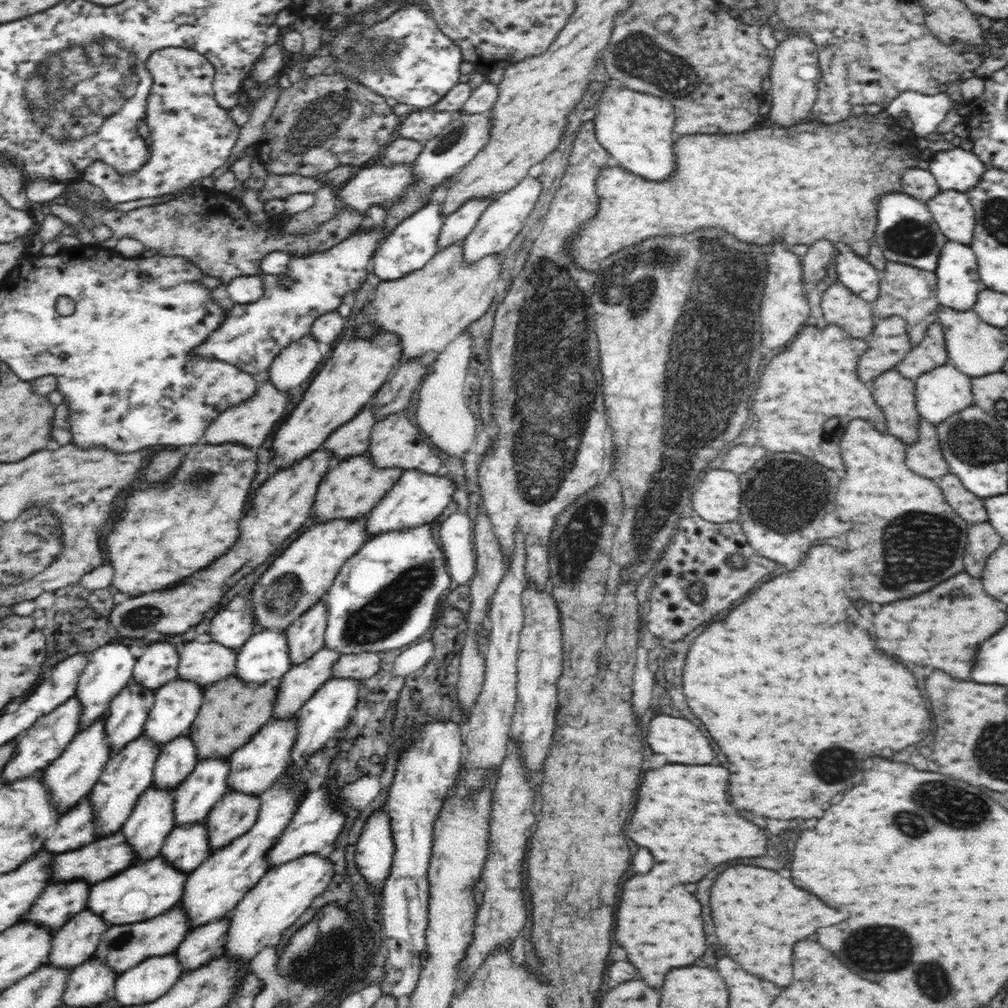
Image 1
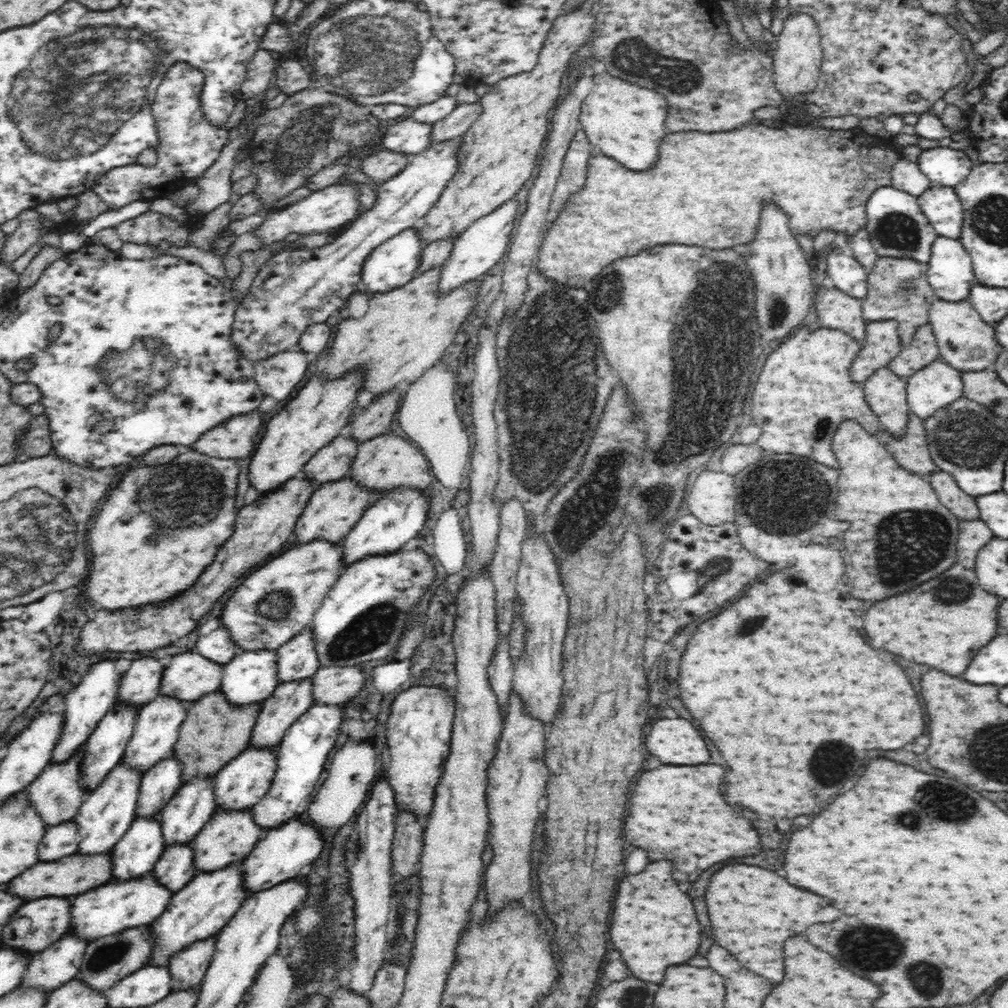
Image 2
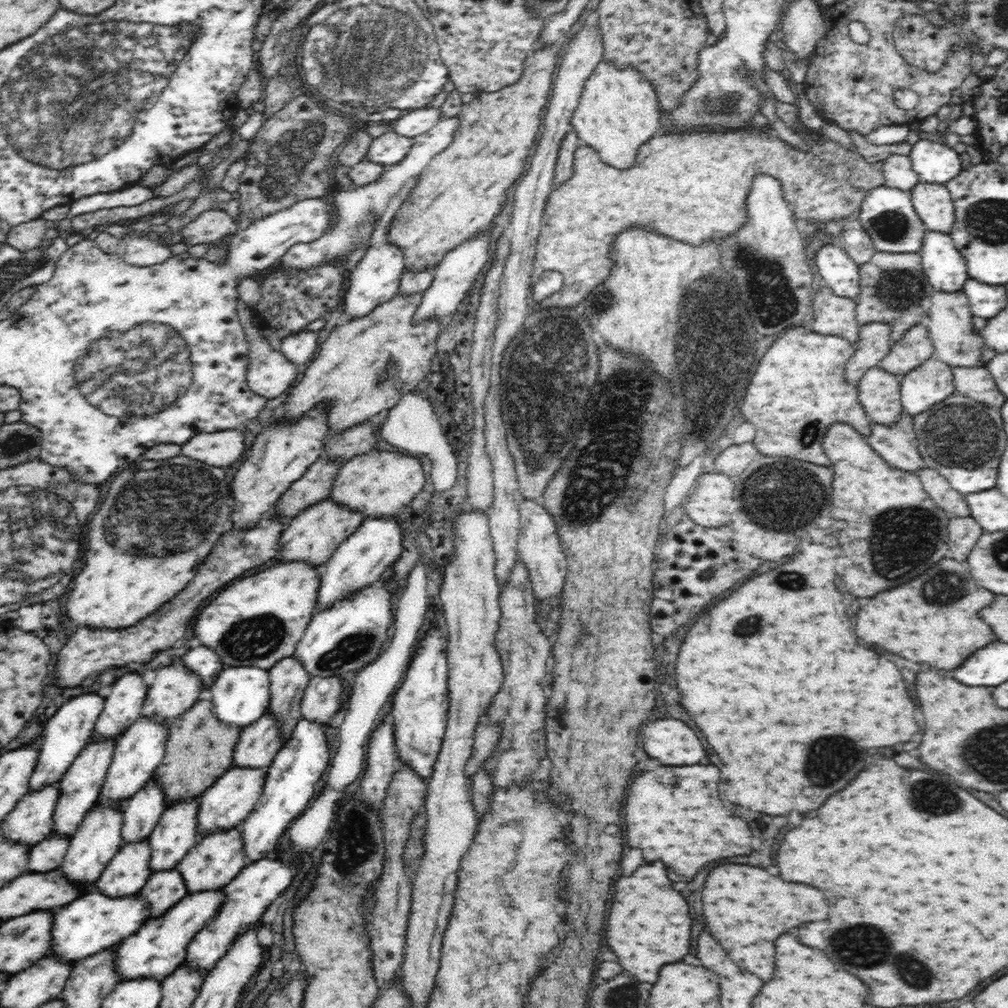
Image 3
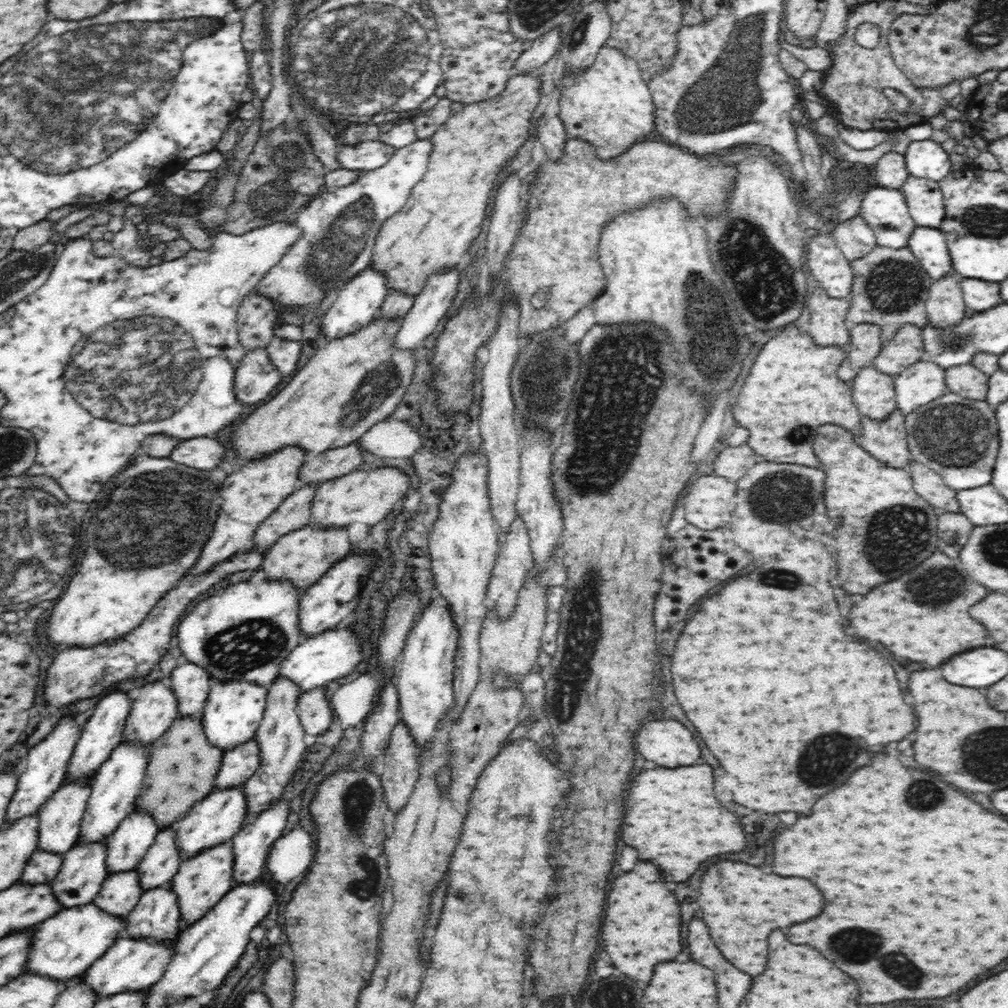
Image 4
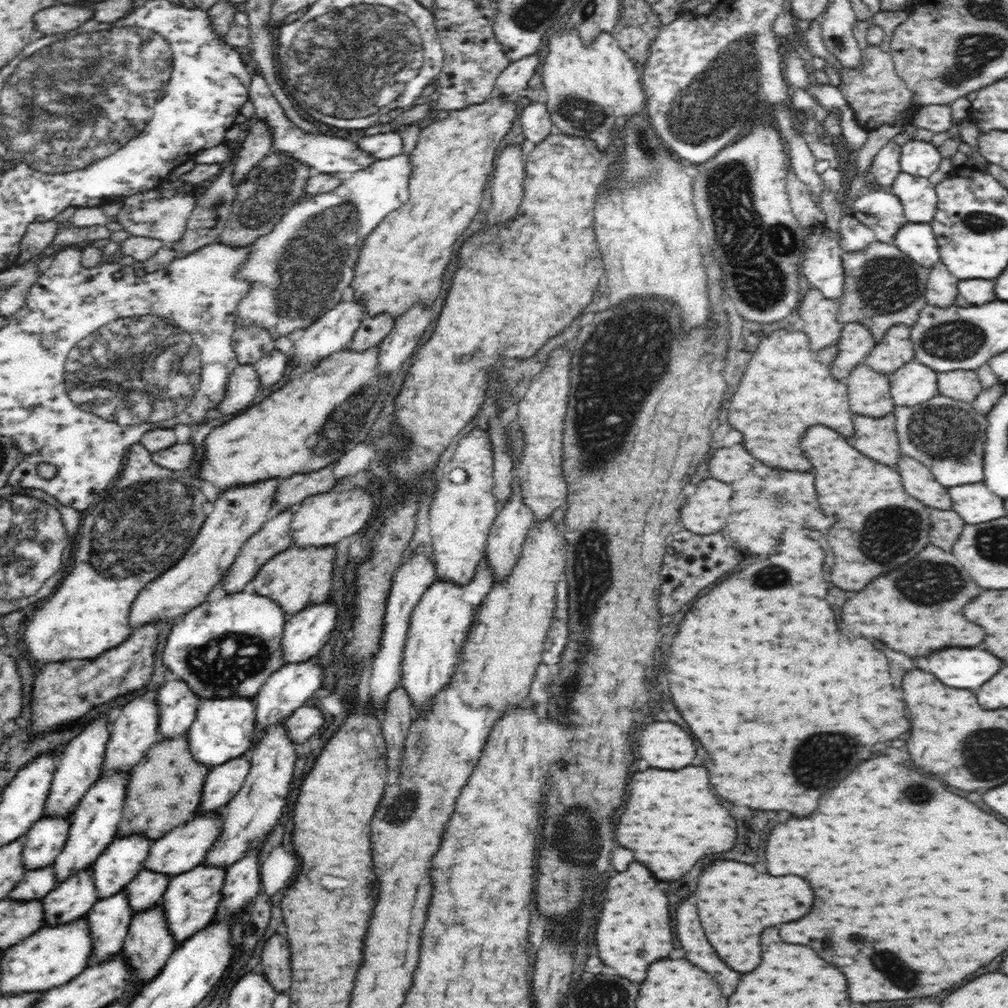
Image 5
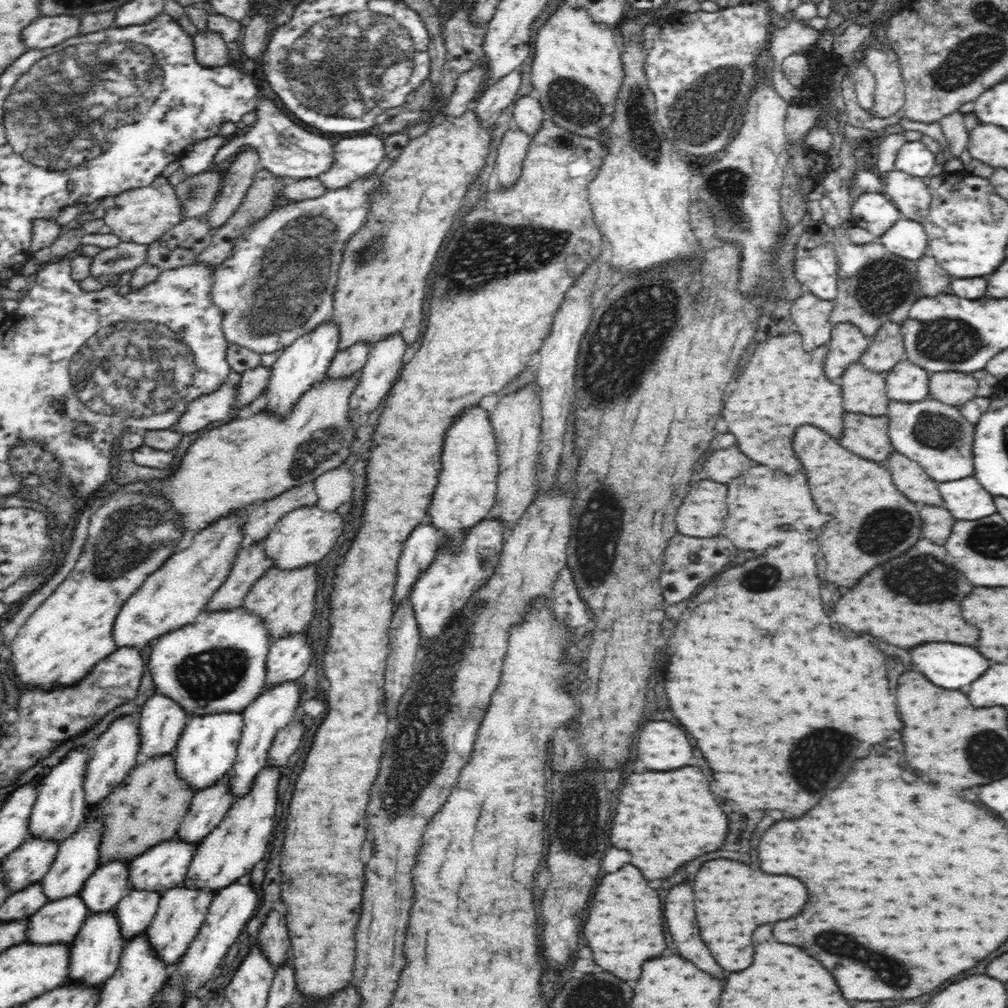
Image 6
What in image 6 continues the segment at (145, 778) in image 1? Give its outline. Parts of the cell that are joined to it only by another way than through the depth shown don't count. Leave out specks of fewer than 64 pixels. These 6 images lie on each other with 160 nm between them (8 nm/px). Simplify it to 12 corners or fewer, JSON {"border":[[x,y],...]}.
{"border":[[78,894],[29,919],[25,942],[71,943],[90,912]]}

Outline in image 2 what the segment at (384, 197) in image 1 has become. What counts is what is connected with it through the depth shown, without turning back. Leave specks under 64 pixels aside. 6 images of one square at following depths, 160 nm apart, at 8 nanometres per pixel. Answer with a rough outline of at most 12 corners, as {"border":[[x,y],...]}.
{"border":[[336,184],[269,212],[263,245],[324,234],[360,214],[360,188]]}

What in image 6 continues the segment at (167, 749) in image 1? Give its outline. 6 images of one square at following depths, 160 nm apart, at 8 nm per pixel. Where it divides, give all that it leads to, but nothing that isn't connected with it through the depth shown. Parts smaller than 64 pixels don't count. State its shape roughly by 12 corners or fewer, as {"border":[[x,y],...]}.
{"border":[[129,863],[99,865],[79,895],[89,912],[113,910],[130,890]]}

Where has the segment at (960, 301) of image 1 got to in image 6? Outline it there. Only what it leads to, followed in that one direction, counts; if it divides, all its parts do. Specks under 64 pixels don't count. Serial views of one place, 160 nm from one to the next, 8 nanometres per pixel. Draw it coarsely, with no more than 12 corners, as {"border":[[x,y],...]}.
{"border":[[902,218],[877,242],[917,261],[926,255],[920,221]]}

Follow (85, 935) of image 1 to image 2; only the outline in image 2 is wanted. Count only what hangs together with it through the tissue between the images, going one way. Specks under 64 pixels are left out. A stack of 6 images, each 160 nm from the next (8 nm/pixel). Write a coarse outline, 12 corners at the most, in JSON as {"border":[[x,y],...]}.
{"border":[[66,932],[31,956],[19,986],[51,993],[78,976],[87,940]]}

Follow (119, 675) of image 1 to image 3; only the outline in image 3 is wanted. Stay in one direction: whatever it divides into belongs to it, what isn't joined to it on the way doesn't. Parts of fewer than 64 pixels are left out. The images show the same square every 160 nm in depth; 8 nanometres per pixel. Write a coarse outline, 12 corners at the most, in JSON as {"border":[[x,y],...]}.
{"border":[[82,694],[50,717],[29,790],[57,784],[89,744],[105,698]]}

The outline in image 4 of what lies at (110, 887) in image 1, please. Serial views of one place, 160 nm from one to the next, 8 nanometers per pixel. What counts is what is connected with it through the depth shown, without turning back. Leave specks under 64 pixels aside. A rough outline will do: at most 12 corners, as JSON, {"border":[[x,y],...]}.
{"border":[[93,902],[36,926],[23,973],[80,976],[127,919]]}

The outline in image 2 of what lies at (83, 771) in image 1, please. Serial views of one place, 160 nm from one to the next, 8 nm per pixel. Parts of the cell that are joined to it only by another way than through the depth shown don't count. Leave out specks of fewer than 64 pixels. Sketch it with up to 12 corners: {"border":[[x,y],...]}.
{"border":[[85,744],[26,788],[43,824],[72,821],[86,796]]}

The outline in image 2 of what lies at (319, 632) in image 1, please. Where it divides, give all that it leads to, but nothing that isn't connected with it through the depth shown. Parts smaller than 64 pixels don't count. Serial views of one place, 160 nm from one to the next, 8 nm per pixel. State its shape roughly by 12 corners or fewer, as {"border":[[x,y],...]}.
{"border":[[310,625],[277,654],[282,684],[320,668]]}

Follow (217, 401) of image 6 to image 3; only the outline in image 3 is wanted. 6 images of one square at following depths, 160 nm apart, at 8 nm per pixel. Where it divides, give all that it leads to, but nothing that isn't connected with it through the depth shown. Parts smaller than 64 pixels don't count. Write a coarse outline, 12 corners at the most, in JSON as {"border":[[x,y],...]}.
{"border":[[236,300],[246,332],[247,386],[276,398],[298,378],[298,367],[260,337],[252,309]]}

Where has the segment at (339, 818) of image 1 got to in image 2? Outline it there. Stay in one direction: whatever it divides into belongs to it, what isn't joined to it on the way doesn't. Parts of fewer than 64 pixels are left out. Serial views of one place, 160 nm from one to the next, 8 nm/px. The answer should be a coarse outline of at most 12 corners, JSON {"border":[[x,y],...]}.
{"border":[[296,816],[243,861],[243,887],[268,890],[318,860],[318,828]]}

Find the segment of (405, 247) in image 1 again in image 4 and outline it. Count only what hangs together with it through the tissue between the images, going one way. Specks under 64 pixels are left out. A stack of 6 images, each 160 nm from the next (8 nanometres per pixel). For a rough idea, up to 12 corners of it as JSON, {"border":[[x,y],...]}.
{"border":[[364,268],[339,289],[318,330],[328,340],[381,316],[385,274]]}

